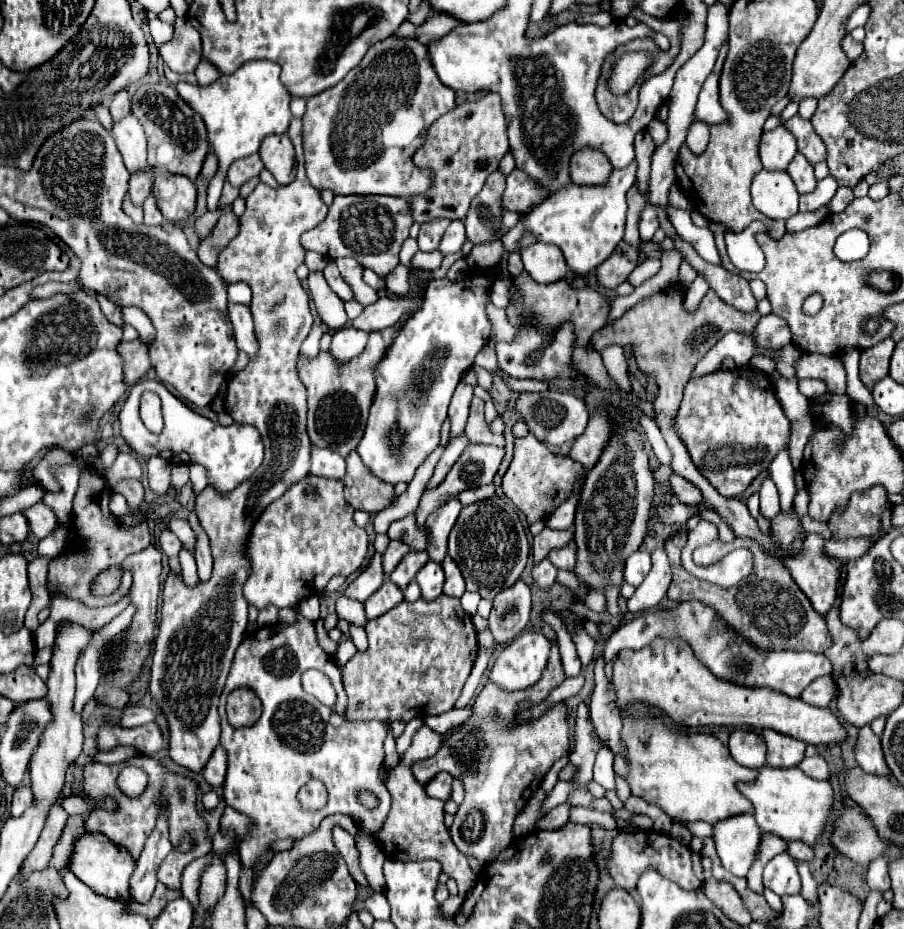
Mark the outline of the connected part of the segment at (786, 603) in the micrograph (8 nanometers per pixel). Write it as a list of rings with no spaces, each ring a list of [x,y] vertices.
[[[679,532],[671,536],[665,544],[665,552],[669,556],[671,568],[673,568],[673,582],[669,586],[667,598],[671,602],[683,602],[683,600],[703,600],[707,606],[715,608],[735,630],[739,630],[745,638],[755,642],[755,646],[765,650],[809,650],[809,652],[825,652],[827,644],[831,644],[831,638],[827,634],[823,618],[813,610],[809,598],[801,592],[801,588],[791,578],[791,572],[781,560],[767,558],[755,540],[736,537],[733,544],[739,544],[739,548],[746,548],[755,554],[755,568],[753,574],[747,578],[747,582],[741,582],[735,588],[719,588],[709,582],[701,582],[687,574],[681,566],[681,550],[685,546],[687,532]]]

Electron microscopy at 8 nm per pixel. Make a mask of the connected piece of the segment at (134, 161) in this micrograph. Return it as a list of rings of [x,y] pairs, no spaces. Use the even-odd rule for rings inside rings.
[[[127,116],[121,122],[115,122],[113,136],[131,174],[151,170],[147,164],[147,138],[143,134],[143,126],[139,126],[139,120],[135,116]]]

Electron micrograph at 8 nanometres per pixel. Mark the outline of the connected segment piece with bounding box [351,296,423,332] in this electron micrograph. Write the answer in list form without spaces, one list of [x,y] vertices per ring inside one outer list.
[[[387,296],[387,298],[379,298],[375,304],[365,306],[365,310],[361,312],[361,316],[357,316],[351,326],[363,332],[373,332],[373,330],[383,330],[387,326],[393,326],[401,320],[401,316],[405,316],[409,310],[419,308],[421,306],[421,296],[415,298],[395,298],[395,296]]]

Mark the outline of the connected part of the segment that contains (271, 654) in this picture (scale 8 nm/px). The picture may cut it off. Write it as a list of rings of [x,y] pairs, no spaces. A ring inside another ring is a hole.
[[[295,606],[295,612],[297,612],[297,622],[293,622],[293,624],[281,622],[281,624],[263,626],[257,632],[253,632],[251,636],[245,638],[245,642],[239,646],[239,650],[235,654],[231,674],[227,678],[227,684],[223,688],[221,702],[219,702],[221,746],[227,750],[227,776],[225,776],[225,784],[223,784],[223,796],[225,796],[225,802],[231,808],[247,814],[253,820],[251,838],[247,838],[247,842],[243,842],[243,846],[241,846],[241,862],[252,869],[257,866],[257,860],[265,856],[269,844],[273,844],[275,840],[287,838],[287,836],[301,838],[301,836],[317,830],[319,822],[329,814],[335,814],[335,812],[347,814],[355,820],[357,826],[363,826],[365,832],[373,834],[383,824],[383,818],[387,816],[389,806],[391,806],[391,796],[387,794],[385,784],[379,782],[379,768],[383,766],[383,756],[385,756],[383,754],[383,740],[387,736],[387,724],[375,722],[375,720],[357,722],[355,732],[337,732],[337,728],[331,726],[331,722],[329,722],[331,712],[333,710],[341,712],[341,710],[345,710],[345,704],[347,704],[347,694],[345,694],[343,684],[341,684],[341,672],[339,672],[339,666],[329,658],[329,654],[319,646],[315,624],[311,620],[307,620],[297,606]],[[309,668],[327,670],[331,684],[337,686],[337,704],[335,704],[333,710],[329,706],[323,706],[317,698],[313,698],[313,706],[311,706],[309,696],[301,688],[301,672],[305,672]],[[235,688],[249,688],[257,694],[257,698],[261,698],[263,714],[253,726],[233,728],[227,722],[225,700]],[[311,778],[319,778],[327,786],[329,800],[327,800],[327,806],[323,810],[319,810],[315,814],[305,814],[297,806],[295,794]],[[361,790],[375,794],[379,798],[379,806],[373,808],[373,810],[365,808],[359,802]]]

